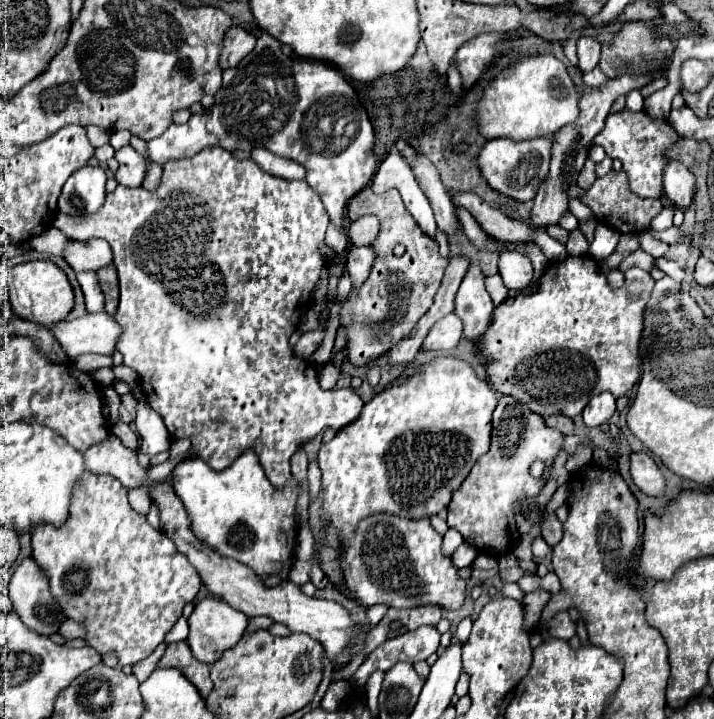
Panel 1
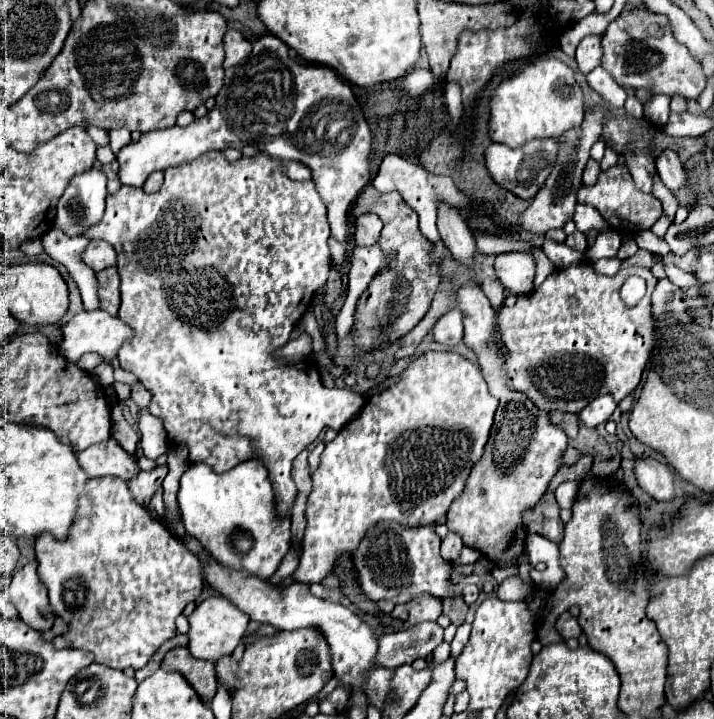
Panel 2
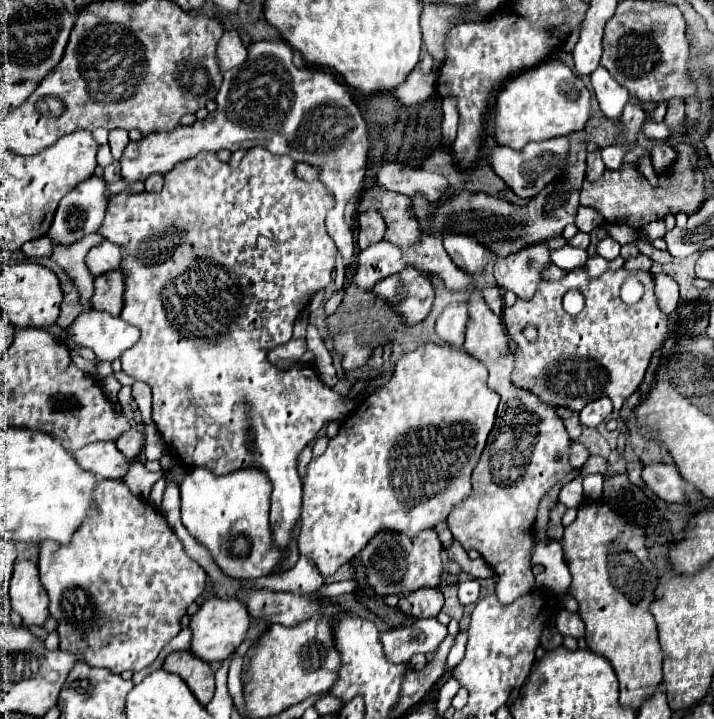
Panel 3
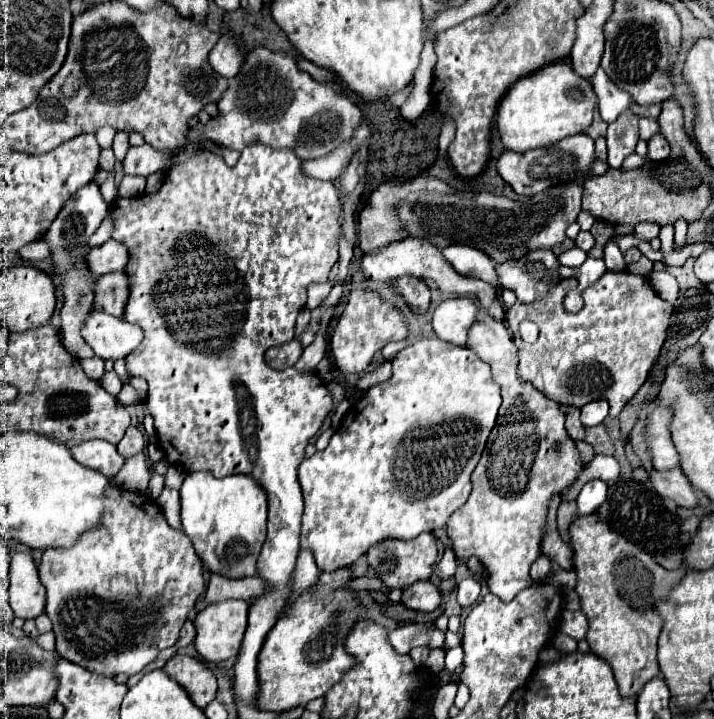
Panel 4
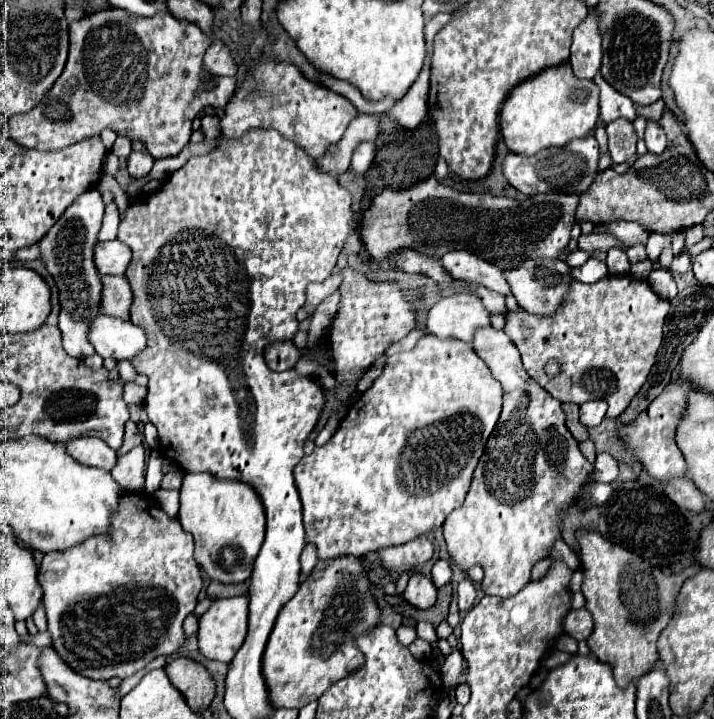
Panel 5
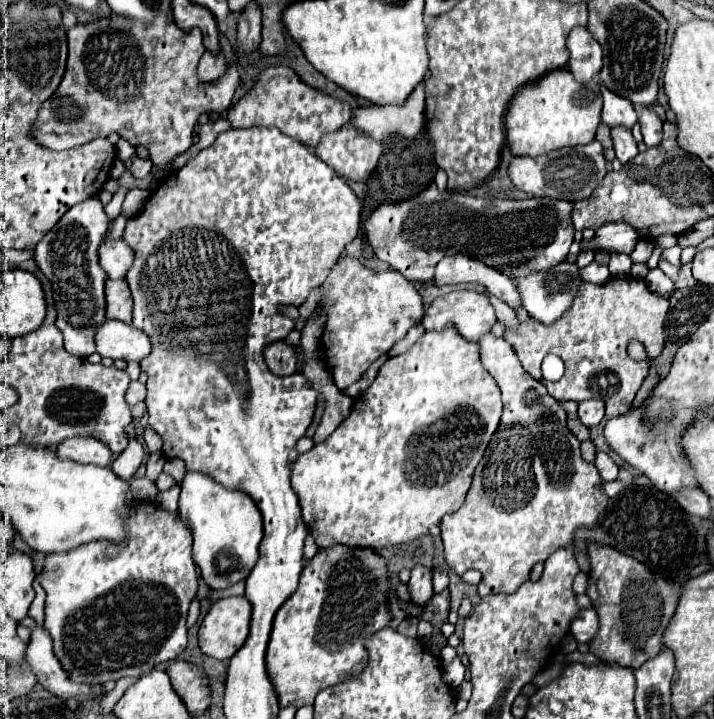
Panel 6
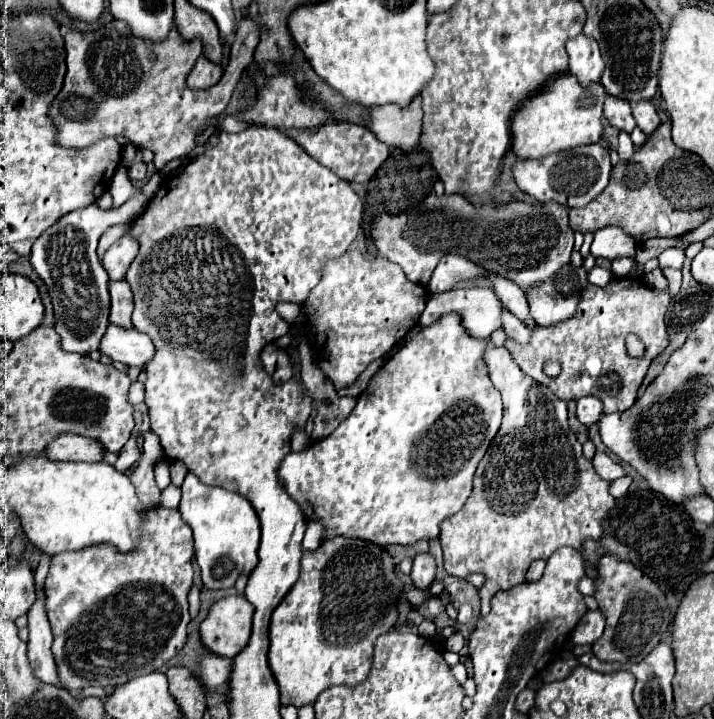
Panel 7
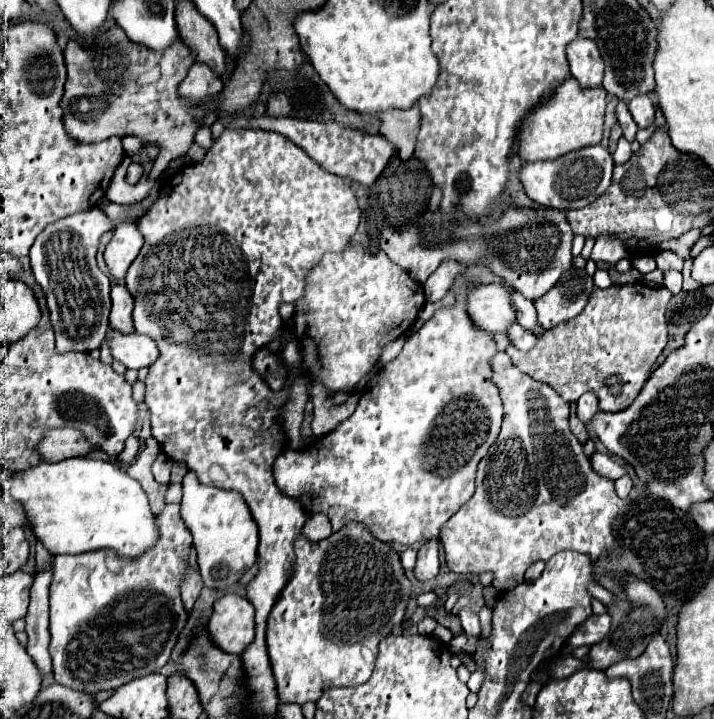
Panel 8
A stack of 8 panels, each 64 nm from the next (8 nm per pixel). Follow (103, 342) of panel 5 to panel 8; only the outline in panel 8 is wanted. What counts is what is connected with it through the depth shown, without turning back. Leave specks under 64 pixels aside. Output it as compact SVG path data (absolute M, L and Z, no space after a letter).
M114 330L108 332L110 338L110 348L112 348L112 356L122 362L126 368L144 368L144 366L152 366L152 362L156 362L156 358L160 356L160 350L156 346L156 342L148 336L142 334L118 334Z

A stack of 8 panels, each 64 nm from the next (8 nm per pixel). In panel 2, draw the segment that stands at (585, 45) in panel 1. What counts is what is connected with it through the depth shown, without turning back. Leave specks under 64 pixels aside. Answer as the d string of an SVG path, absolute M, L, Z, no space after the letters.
M590 34L584 36L582 42L576 48L576 62L578 62L578 70L582 74L588 74L592 68L600 66L600 58L602 58L602 46L600 46L600 36Z

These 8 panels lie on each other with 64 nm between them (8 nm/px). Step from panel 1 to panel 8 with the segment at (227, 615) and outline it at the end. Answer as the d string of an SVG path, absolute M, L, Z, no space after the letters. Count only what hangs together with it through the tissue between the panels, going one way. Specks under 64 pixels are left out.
M226 594L214 602L214 612L208 620L208 632L216 644L230 652L242 654L254 640L254 608L238 596Z

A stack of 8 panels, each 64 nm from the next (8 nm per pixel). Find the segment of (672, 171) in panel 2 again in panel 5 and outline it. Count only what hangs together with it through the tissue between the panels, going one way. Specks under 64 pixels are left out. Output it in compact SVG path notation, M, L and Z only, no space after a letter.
M646 120L644 142L646 142L648 150L654 152L654 154L662 154L662 150L666 150L666 134L664 134L664 130L662 130L662 126L658 122Z

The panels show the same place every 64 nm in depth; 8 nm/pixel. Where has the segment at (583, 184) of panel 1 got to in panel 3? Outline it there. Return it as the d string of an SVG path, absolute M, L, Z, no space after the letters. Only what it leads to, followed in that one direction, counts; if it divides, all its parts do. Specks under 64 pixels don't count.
M598 148L598 150L594 150L592 154L588 154L588 168L586 168L586 180L598 180L598 178L602 178L602 174L604 174L604 170L606 170L606 166L604 166L604 162L602 162L602 148Z

